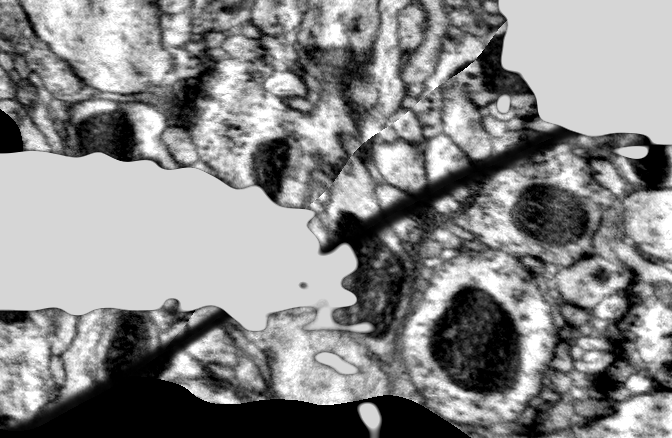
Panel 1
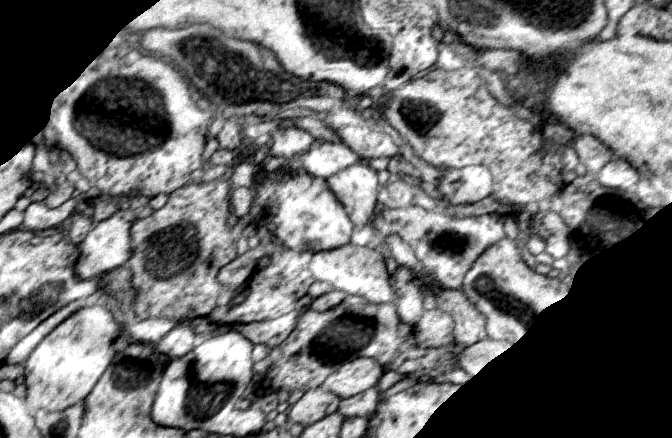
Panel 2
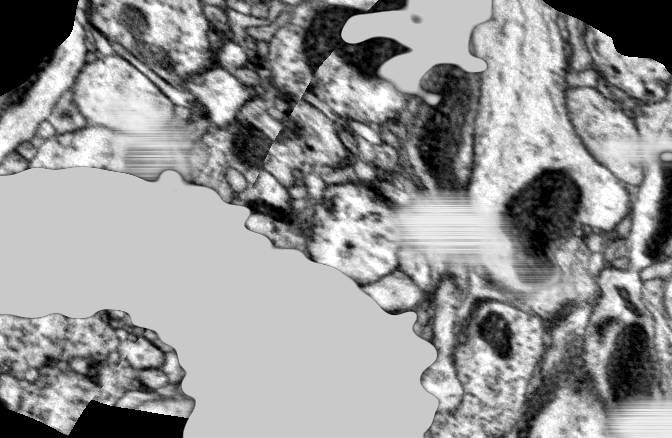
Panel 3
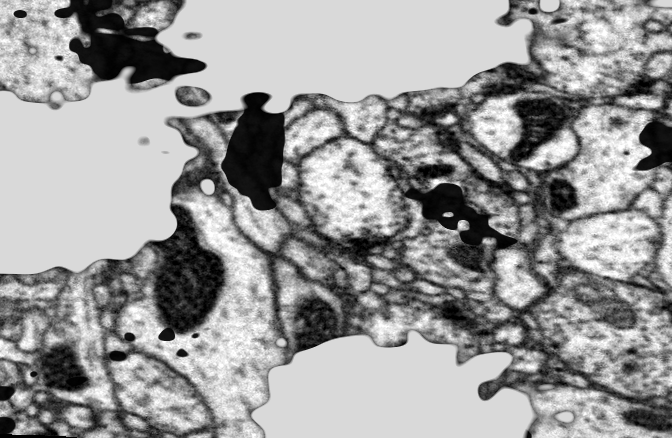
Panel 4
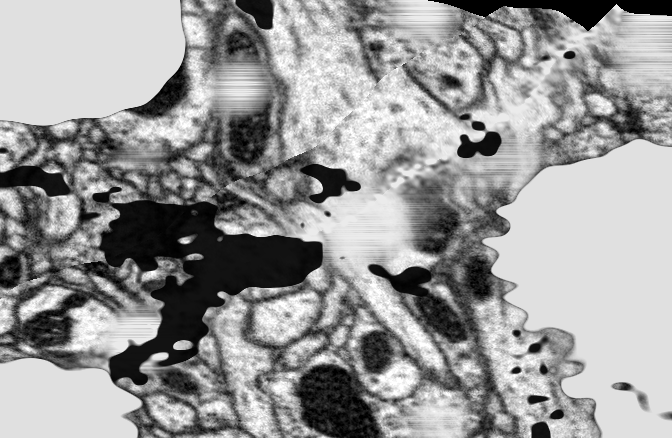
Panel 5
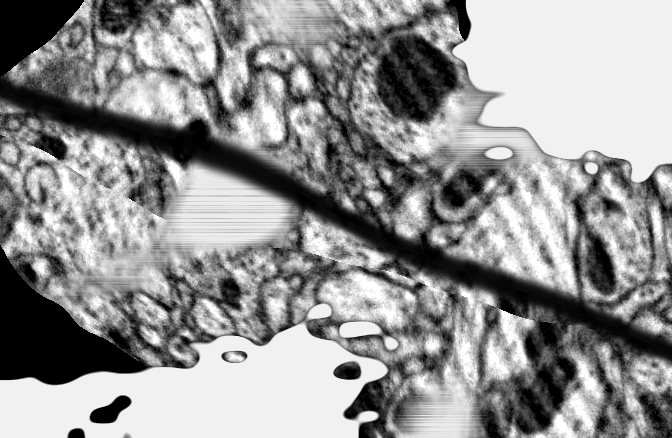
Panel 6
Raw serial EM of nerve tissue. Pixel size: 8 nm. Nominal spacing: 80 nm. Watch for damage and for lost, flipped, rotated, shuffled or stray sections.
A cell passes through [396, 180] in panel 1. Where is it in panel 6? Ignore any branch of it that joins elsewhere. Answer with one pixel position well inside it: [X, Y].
[359, 301]

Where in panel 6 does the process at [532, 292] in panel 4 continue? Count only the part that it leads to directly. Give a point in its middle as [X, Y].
[264, 119]

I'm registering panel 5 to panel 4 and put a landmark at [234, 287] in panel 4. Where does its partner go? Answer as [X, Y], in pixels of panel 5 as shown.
[360, 174]

